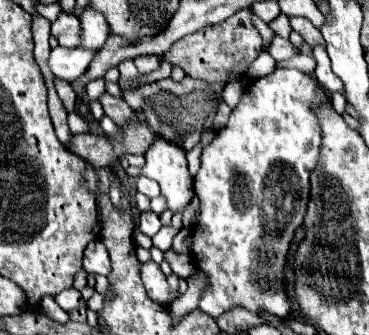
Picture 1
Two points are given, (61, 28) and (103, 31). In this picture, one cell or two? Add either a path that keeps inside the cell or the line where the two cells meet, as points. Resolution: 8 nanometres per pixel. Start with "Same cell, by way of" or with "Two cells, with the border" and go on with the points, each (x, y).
Two cells, with the border (79, 17), (81, 29), (80, 47)

